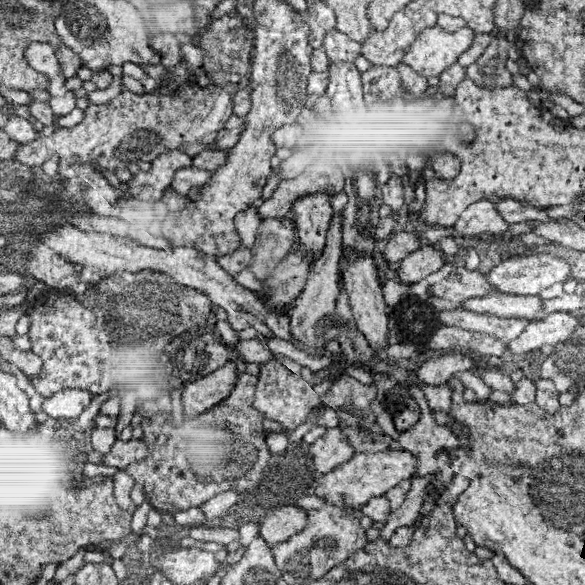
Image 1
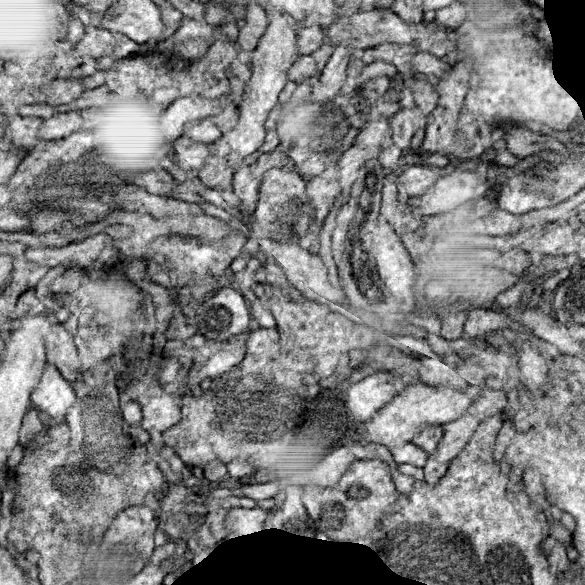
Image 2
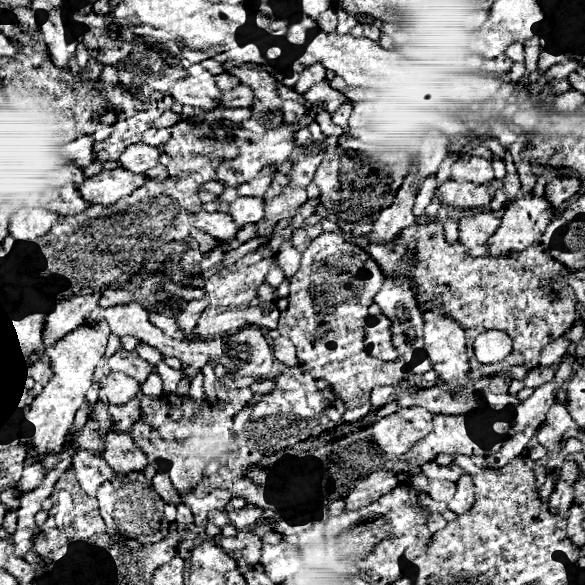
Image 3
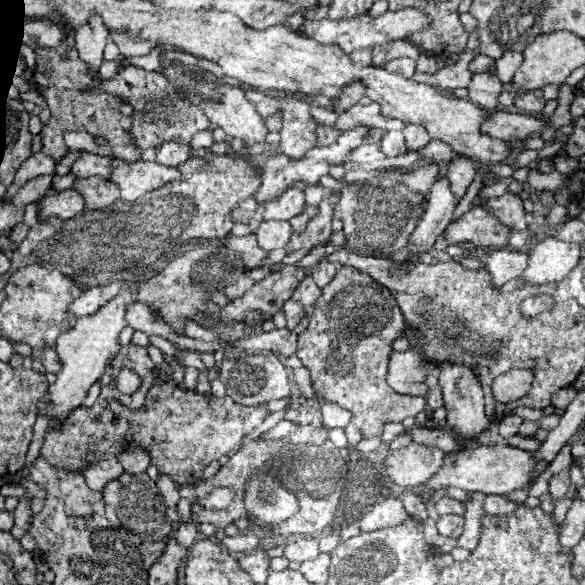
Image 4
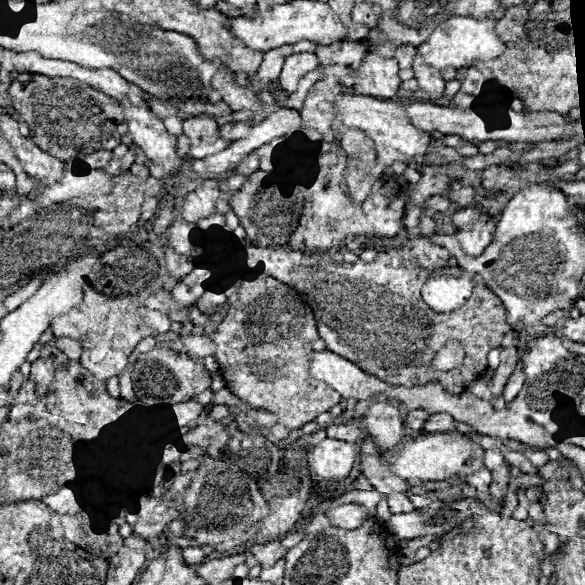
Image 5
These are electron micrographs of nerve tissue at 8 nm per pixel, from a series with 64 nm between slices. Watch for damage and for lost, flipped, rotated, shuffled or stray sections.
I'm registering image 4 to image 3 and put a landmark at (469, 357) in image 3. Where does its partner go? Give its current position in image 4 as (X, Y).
(482, 396)

